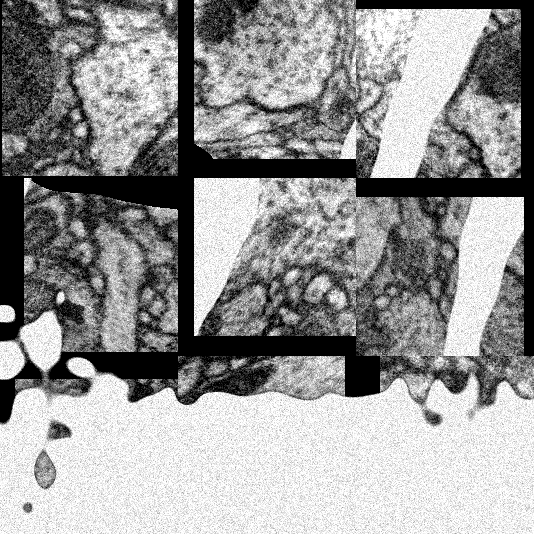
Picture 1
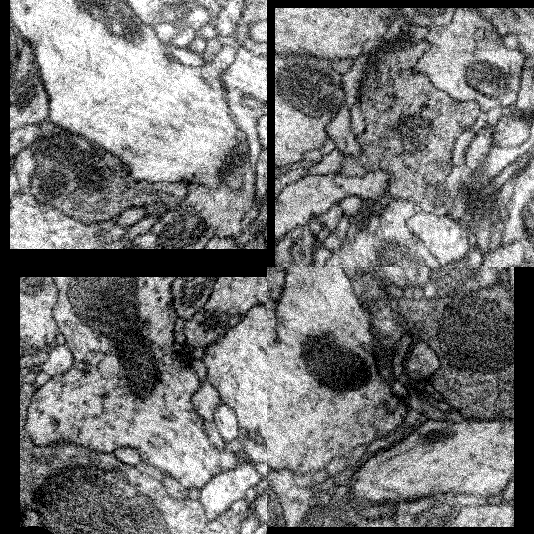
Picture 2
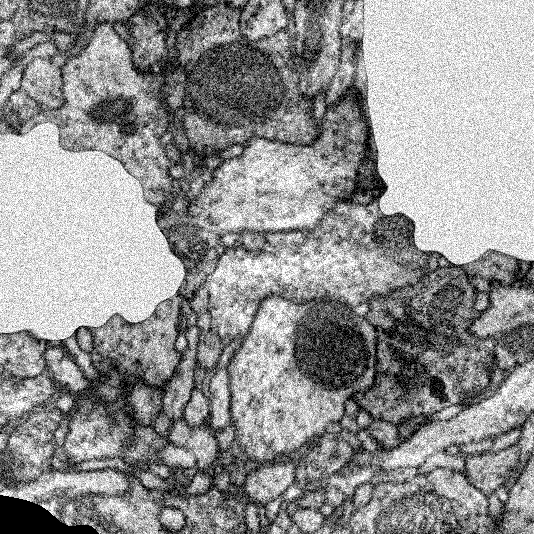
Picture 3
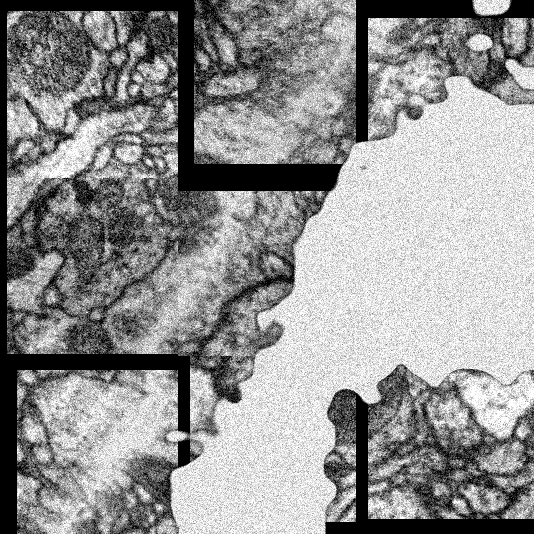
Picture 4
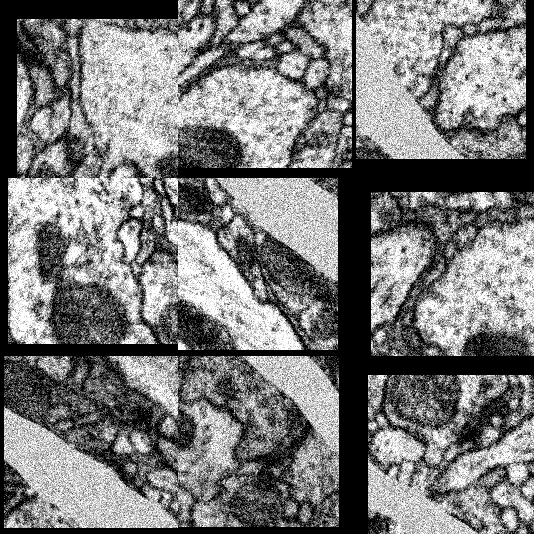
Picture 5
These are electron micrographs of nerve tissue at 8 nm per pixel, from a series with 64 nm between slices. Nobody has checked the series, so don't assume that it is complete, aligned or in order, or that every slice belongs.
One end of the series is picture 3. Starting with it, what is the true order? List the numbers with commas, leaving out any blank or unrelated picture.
3, 4, 1, 5, 2

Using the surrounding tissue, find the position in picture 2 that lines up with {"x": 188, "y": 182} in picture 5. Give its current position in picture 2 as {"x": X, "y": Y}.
{"x": 53, "y": 170}

